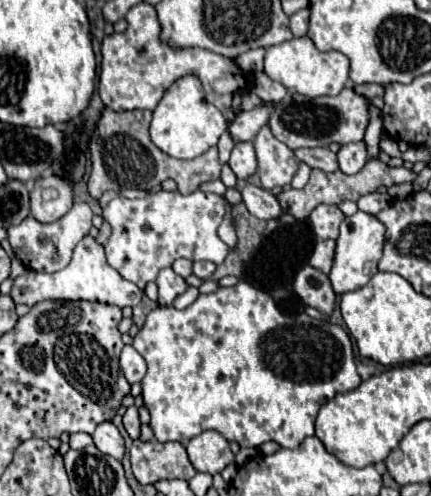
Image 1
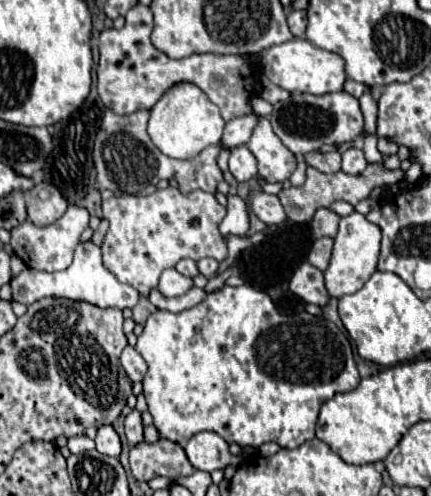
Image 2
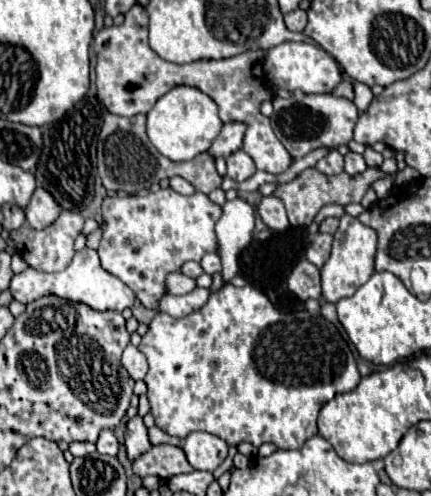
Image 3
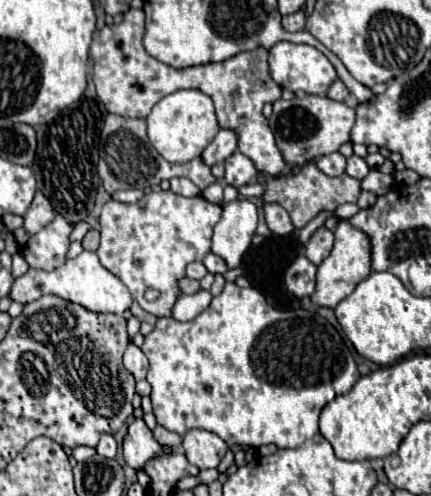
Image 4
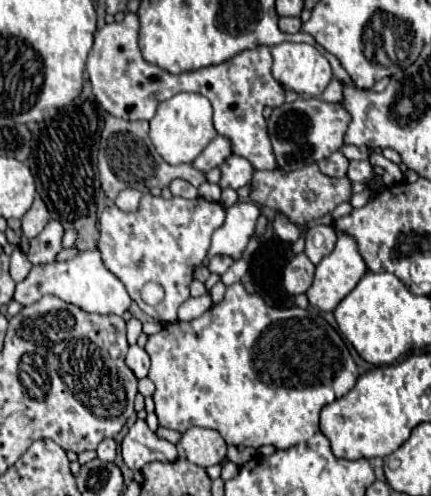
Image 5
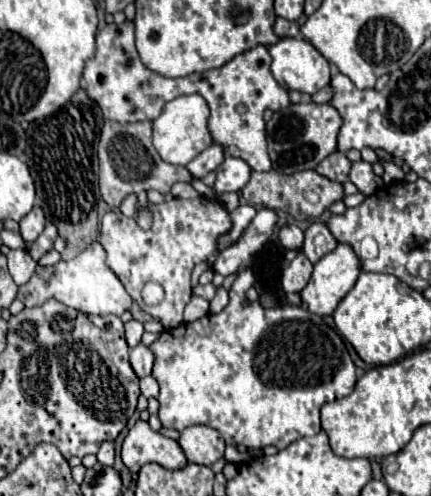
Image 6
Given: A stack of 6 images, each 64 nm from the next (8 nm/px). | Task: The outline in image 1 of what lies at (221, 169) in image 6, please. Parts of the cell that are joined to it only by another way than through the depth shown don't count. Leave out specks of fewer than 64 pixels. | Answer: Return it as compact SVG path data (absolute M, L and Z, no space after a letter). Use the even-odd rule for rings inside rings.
M238 142L230 156L230 168L238 180L248 180L256 172L256 154L250 142Z

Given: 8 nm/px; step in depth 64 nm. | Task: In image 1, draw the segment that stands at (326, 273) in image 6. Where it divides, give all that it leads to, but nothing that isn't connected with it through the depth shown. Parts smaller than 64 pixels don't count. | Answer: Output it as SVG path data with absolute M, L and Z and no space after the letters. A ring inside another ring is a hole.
M358 210L354 216L346 218L340 224L340 236L336 240L334 264L328 274L334 292L344 294L344 292L362 288L378 272L378 260L382 256L382 246L384 246L384 226L372 214Z

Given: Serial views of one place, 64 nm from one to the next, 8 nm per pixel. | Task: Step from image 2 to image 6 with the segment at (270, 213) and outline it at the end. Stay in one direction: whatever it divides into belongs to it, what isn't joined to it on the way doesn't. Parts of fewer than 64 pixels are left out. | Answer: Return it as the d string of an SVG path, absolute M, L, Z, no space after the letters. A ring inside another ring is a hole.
M296 224L284 226L278 236L280 236L280 244L282 244L286 250L298 250L298 248L304 244L304 232L302 232Z

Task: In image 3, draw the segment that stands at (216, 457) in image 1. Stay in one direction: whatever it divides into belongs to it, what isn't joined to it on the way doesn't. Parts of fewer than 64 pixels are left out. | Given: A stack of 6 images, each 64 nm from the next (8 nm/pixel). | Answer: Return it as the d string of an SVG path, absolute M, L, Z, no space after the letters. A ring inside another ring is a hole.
M190 432L182 446L188 462L196 470L216 470L226 458L228 444L210 432Z

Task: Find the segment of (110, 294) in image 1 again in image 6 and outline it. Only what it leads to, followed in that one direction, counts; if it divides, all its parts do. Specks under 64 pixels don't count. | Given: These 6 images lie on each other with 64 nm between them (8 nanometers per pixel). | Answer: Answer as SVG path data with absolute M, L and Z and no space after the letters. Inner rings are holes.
M92 242L86 250L82 250L72 260L62 260L54 266L38 266L34 276L24 286L20 286L18 298L28 308L40 306L46 300L54 298L68 308L74 308L84 314L96 314L96 316L108 316L108 314L122 316L132 304L132 298L122 286L122 282L118 280L118 276L106 266L106 252L100 242Z

